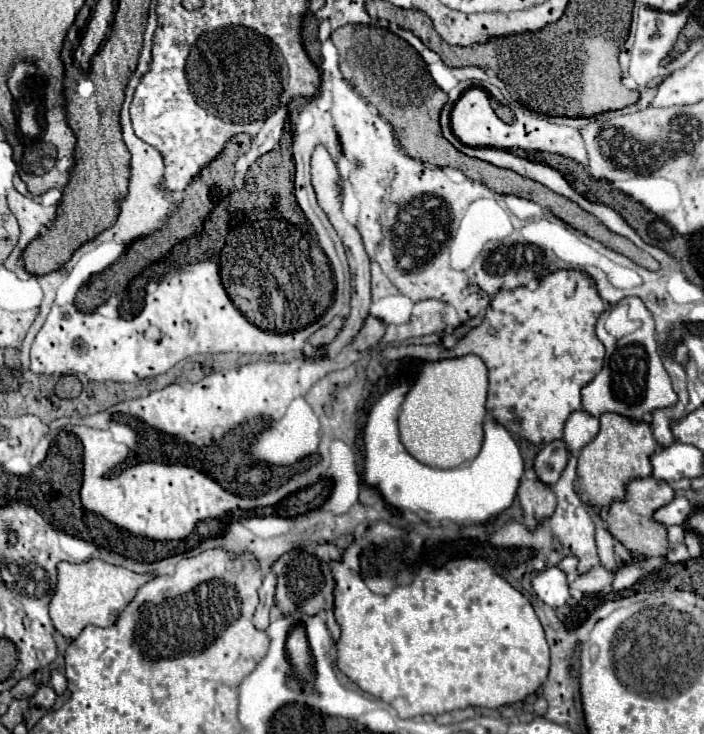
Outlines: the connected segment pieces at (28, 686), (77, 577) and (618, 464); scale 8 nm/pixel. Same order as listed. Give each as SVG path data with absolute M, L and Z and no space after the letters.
M24 678L10 690L10 694L12 698L30 698L36 692L36 688L38 688L36 682L32 682L30 678Z
M92 558L82 564L60 562L58 564L58 584L56 584L54 596L50 600L52 624L66 638L76 638L88 624L108 628L114 624L114 620L120 616L120 612L126 608L126 604L130 604L130 600L136 596L138 588L142 584L146 584L148 580L152 580L154 576L156 576L156 572L138 574L138 572L108 564L98 558Z
M606 412L600 416L600 432L592 438L578 456L578 480L576 492L582 502L598 504L600 508L608 508L610 502L624 498L624 488L632 478L650 476L650 454L656 450L656 440L652 436L652 428L648 422L626 420L626 416L614 416L614 412Z

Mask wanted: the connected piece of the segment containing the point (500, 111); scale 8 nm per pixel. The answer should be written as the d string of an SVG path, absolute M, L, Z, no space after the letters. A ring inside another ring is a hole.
M492 98L492 100L490 100L490 104L492 104L492 108L494 108L494 112L498 114L498 118L500 118L500 120L504 120L504 122L512 122L512 120L514 120L514 114L512 114L512 110L510 110L508 106L500 104L496 98Z

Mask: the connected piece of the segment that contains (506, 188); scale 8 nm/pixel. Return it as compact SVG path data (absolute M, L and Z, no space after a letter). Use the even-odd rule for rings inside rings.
M348 24L348 26L334 30L332 36L330 36L330 42L338 48L342 76L346 80L354 80L352 86L356 88L356 92L364 100L374 104L378 108L378 114L392 124L394 134L398 136L398 146L410 158L430 162L434 166L456 168L456 170L464 172L470 180L482 182L484 186L488 186L490 190L494 190L498 194L514 194L514 196L520 196L520 198L528 198L528 200L540 204L542 208L546 208L548 212L552 212L554 216L558 216L560 220L564 220L566 224L574 226L576 230L586 232L586 236L590 236L590 238L602 242L604 246L628 256L638 266L644 266L646 270L658 270L660 268L660 264L648 252L640 250L628 238L610 232L596 216L588 214L584 208L580 208L570 198L564 198L556 192L550 192L546 186L542 186L534 180L526 180L524 176L518 176L512 170L498 168L498 166L492 166L484 160L470 158L470 156L458 152L442 136L442 130L440 130L440 124L438 124L440 110L448 102L448 96L440 86L434 84L432 76L426 76L428 70L426 70L422 56L418 56L418 52L414 48L410 48L410 44L406 44L406 40L398 38L396 34L392 34L384 28L366 26L366 24Z

